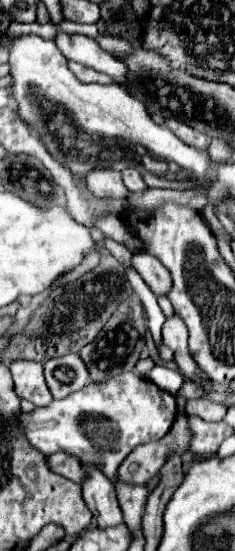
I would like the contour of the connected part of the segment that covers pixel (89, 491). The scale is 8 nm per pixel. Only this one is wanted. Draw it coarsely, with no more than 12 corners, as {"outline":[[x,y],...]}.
{"outline":[[82,463],[86,507],[98,527],[122,523],[112,481]]}

